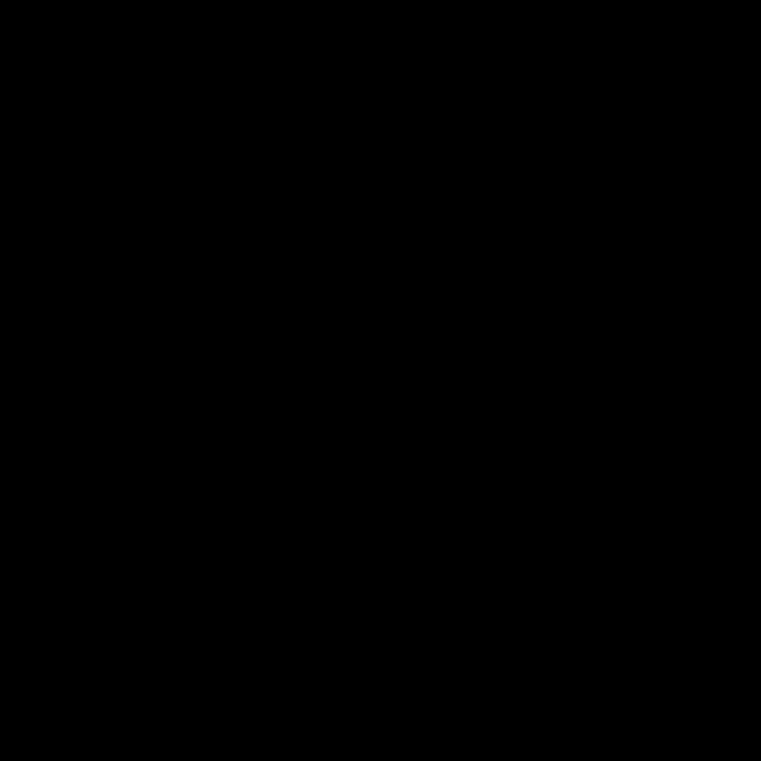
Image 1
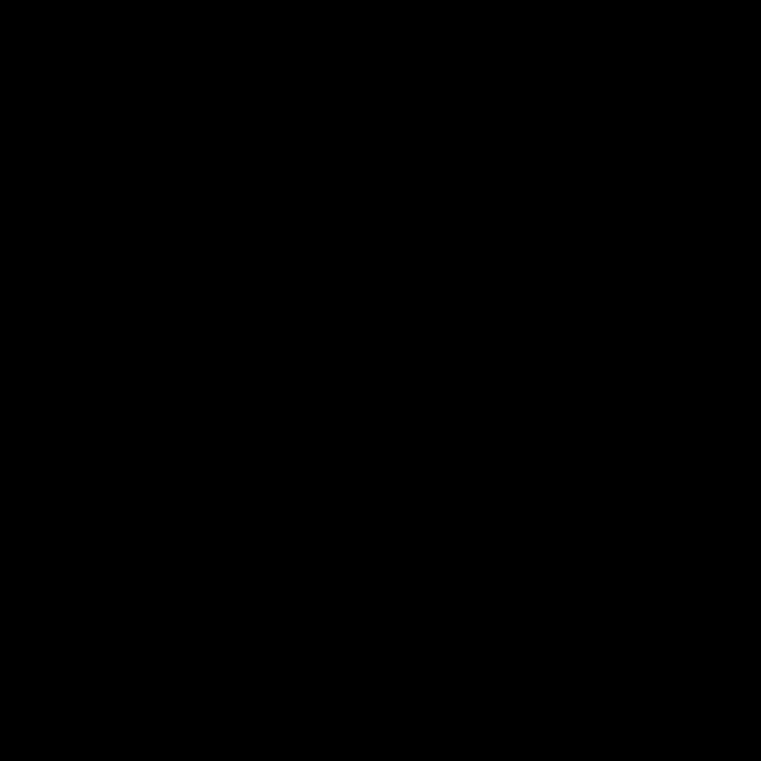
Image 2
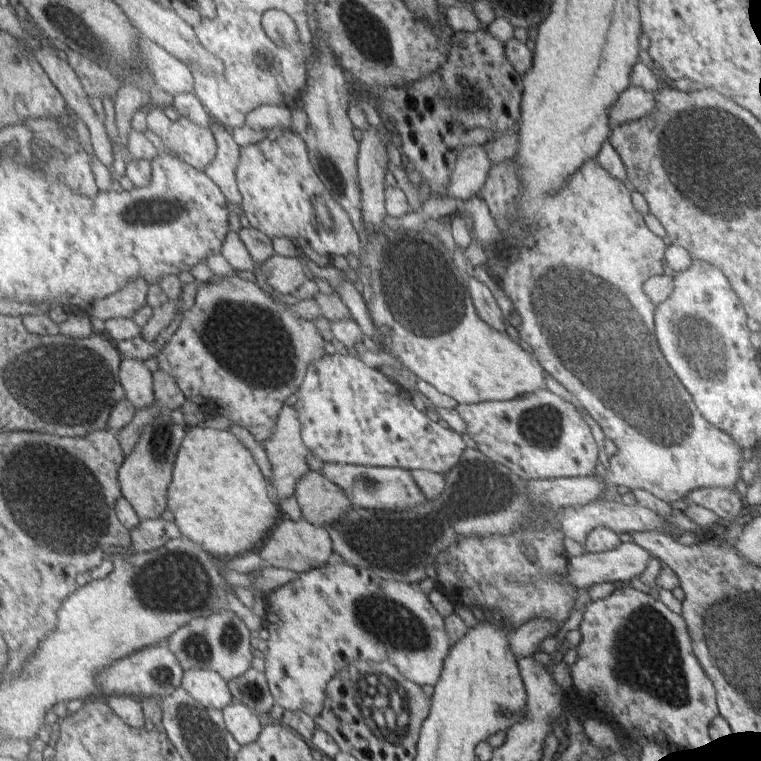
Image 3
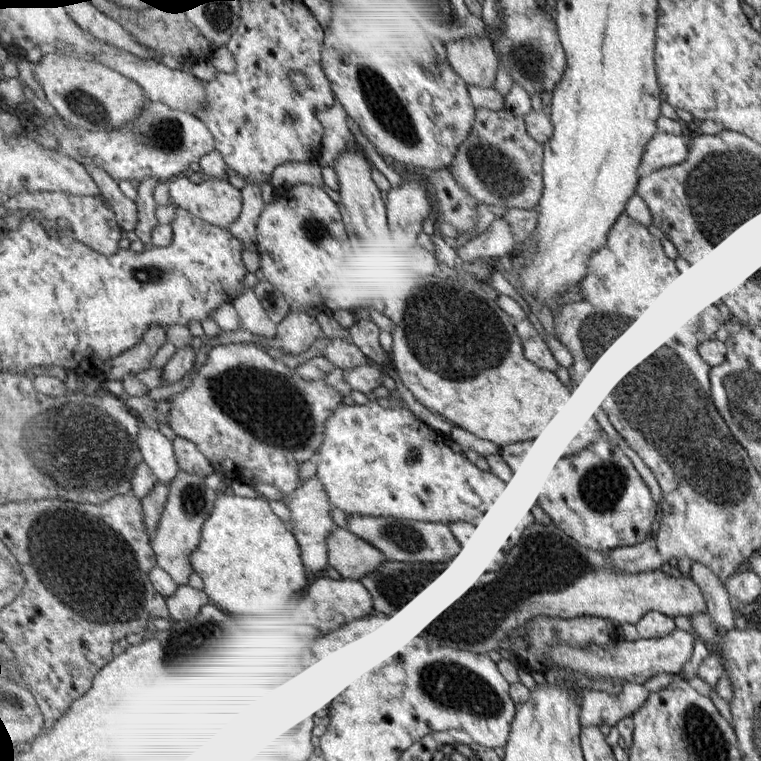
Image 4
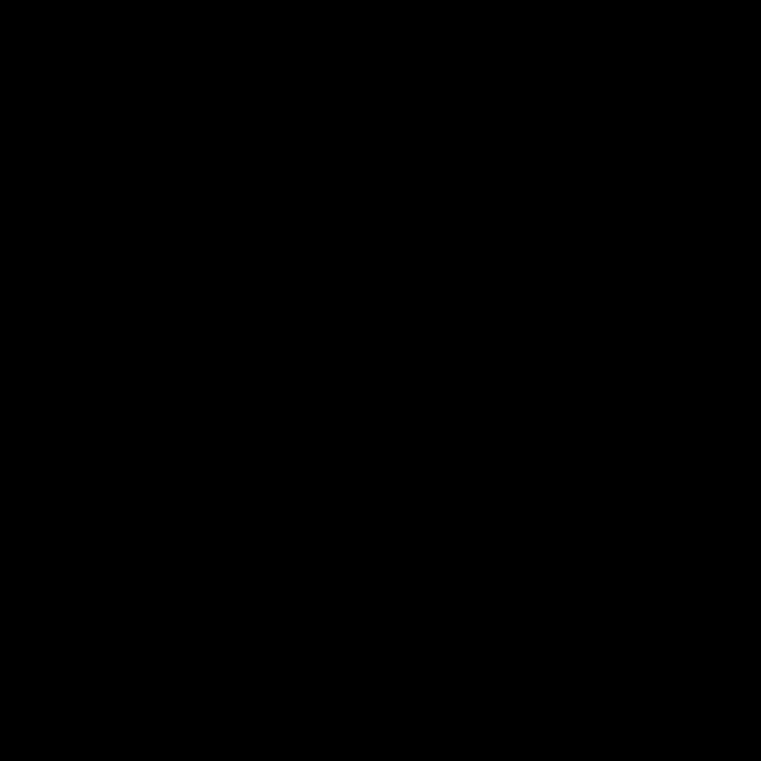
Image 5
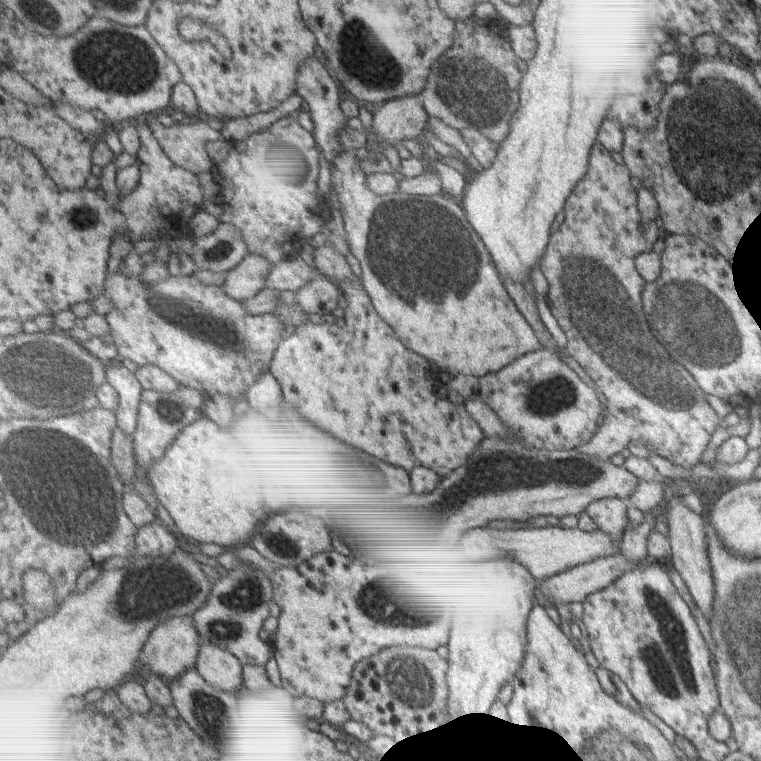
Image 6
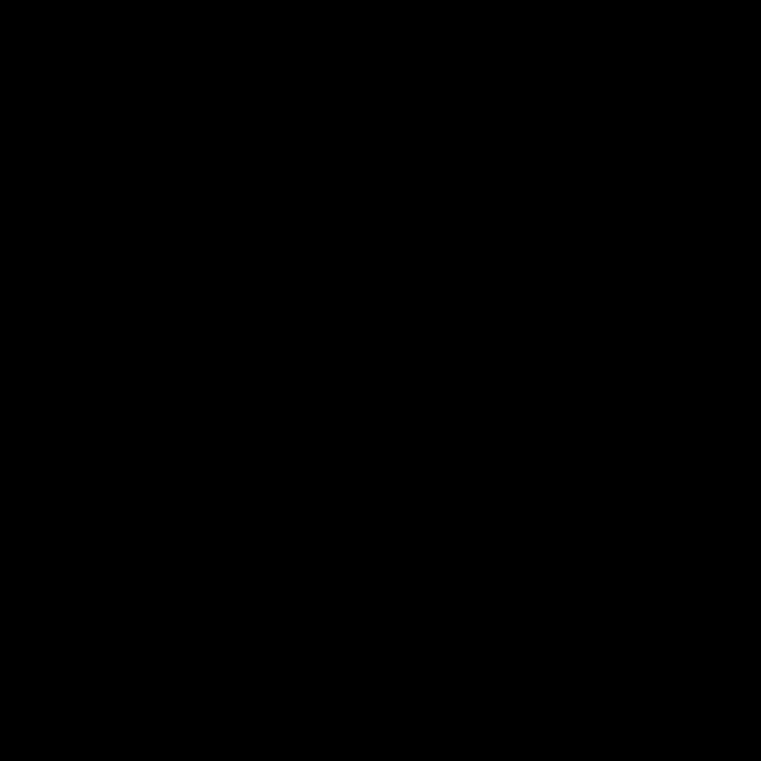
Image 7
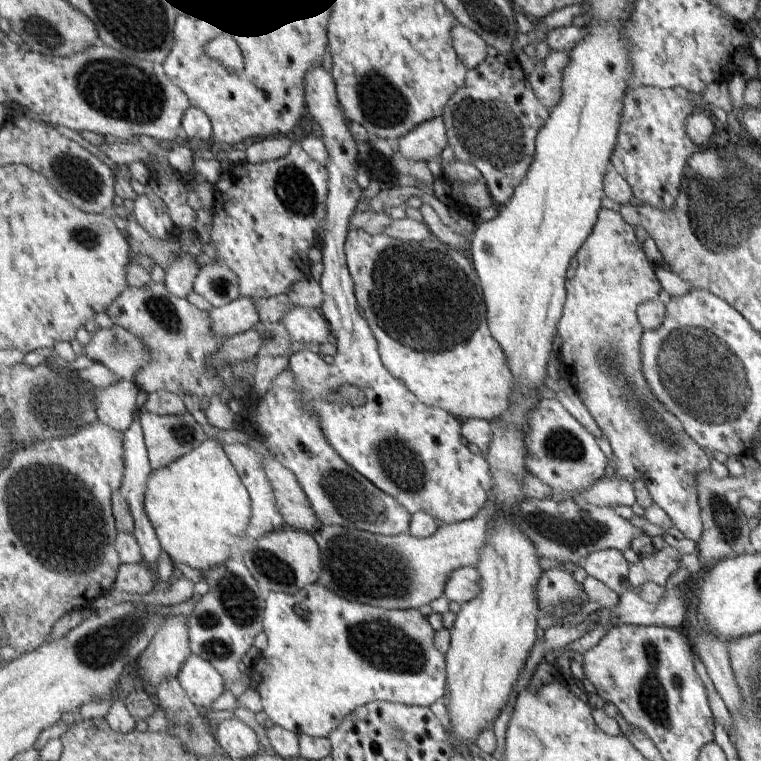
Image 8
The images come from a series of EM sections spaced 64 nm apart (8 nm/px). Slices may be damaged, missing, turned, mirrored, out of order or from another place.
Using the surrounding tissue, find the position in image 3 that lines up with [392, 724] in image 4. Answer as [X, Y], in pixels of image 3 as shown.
[322, 651]

